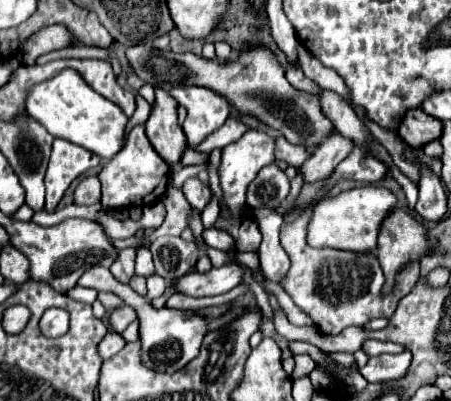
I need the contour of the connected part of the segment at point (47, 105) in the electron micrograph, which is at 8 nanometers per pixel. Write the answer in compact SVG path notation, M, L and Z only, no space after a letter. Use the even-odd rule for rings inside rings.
M63 70L55 78L33 86L27 96L27 112L55 138L83 146L103 160L111 160L125 144L125 126L129 118L119 106L97 94L75 70Z

